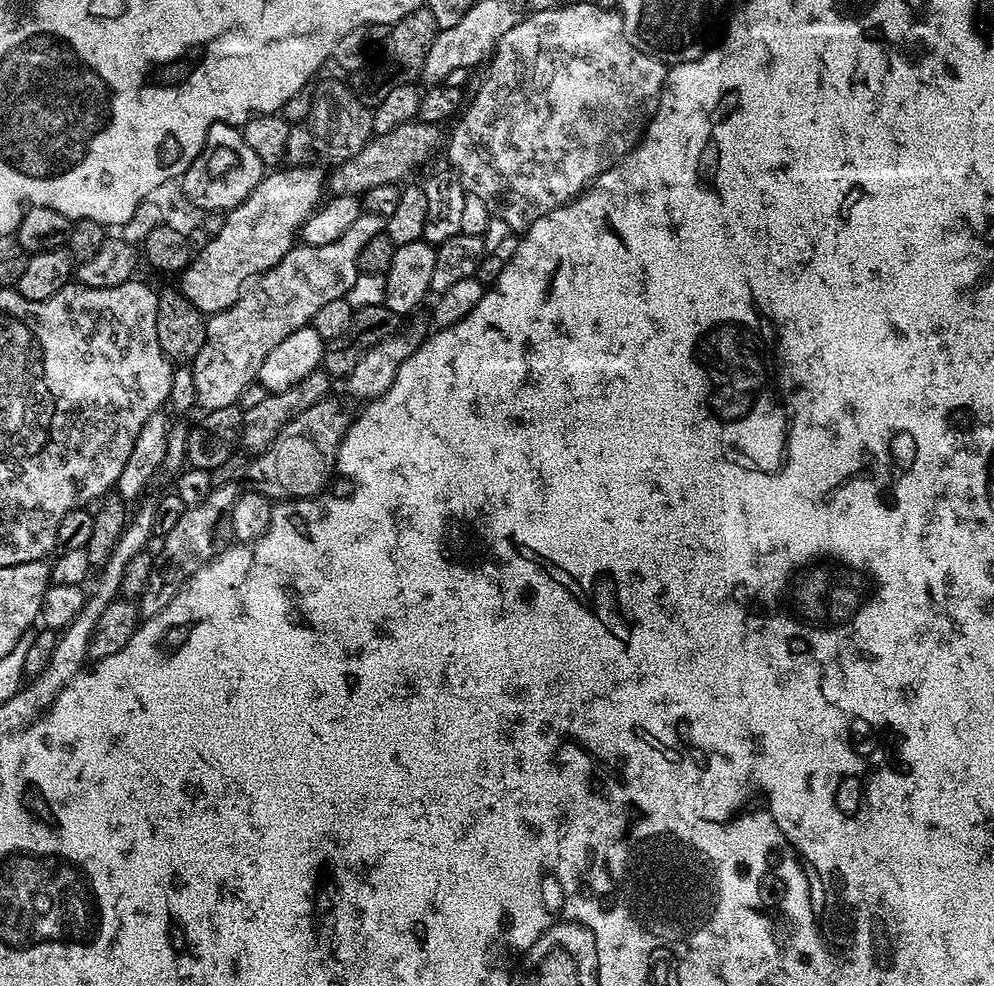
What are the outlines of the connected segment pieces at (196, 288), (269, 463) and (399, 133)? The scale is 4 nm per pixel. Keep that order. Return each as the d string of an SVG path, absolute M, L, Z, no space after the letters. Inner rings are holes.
M316 168L272 170L237 208L225 218L225 226L209 239L192 263L179 273L178 289L203 314L221 312L238 302L246 285L261 272L270 270L291 250L298 240L300 227L321 203L320 187L324 176Z
M332 399L319 400L310 410L298 414L267 450L249 459L243 483L250 486L251 491L273 498L311 498L327 489L324 487L334 476L340 443L354 419L342 401Z
M419 118L397 126L390 134L373 135L362 150L352 160L345 160L339 165L340 173L336 176L337 189L351 190L356 194L369 192L374 186L386 186L403 181L403 176L415 164L424 163L432 151L440 144L441 129L435 124L427 124ZM353 188L353 189L352 189Z

